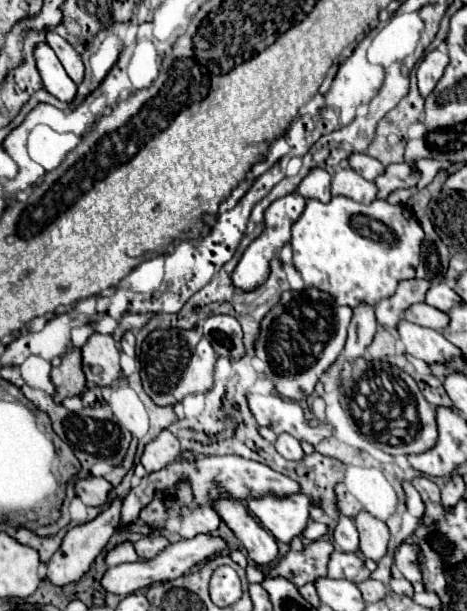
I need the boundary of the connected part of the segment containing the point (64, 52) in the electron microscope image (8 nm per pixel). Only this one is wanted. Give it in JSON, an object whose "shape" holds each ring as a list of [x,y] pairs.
{"shape":[[[48,31],[46,37],[48,37],[48,45],[54,49],[54,53],[60,59],[60,63],[64,65],[66,73],[72,77],[74,83],[80,85],[84,81],[84,63],[82,63],[80,53],[66,39],[56,35],[54,31]]]}

